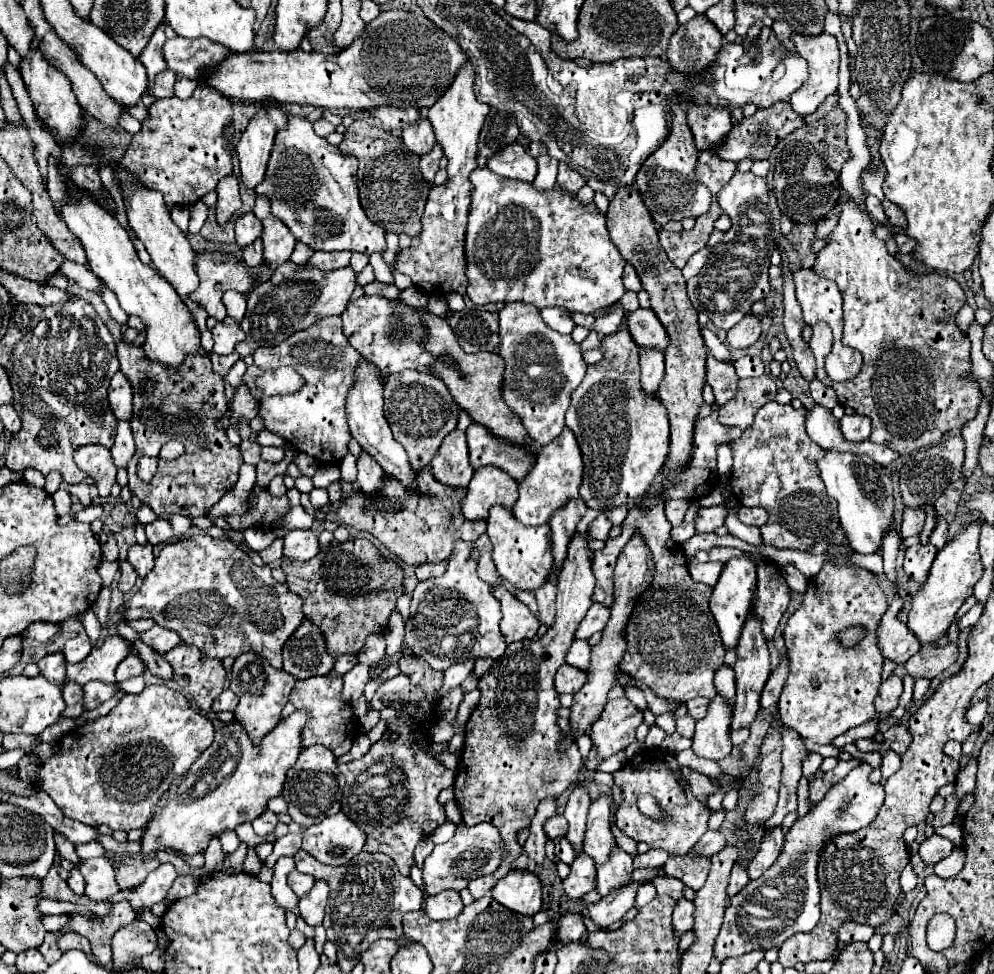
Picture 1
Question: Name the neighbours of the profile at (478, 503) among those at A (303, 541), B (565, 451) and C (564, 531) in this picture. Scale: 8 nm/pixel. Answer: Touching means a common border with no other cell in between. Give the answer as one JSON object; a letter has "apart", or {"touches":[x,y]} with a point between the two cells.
{"A":"apart","B":{"touches":[517,496]},"C":"apart"}

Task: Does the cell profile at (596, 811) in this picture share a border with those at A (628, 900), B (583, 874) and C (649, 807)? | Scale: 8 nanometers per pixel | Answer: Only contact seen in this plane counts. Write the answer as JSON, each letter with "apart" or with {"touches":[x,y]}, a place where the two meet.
{"A":"apart","B":{"touches":[590,857]},"C":"apart"}

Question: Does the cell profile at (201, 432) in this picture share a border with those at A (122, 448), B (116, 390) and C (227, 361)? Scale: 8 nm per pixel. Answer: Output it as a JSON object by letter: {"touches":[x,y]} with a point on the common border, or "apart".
{"A":{"touches":[134,443]},"B":{"touches":[131,392]},"C":{"touches":[213,367]}}

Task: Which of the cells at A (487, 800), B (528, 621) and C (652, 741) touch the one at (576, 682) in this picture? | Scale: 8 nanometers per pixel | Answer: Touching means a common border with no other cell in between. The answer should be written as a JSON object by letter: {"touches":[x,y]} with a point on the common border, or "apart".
{"A":{"touches":[553,679]},"B":"apart","C":"apart"}

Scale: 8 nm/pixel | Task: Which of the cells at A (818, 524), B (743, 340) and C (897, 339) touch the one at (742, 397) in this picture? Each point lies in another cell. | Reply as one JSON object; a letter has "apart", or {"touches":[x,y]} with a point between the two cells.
{"A":{"touches":[755,413]},"B":"apart","C":"apart"}

